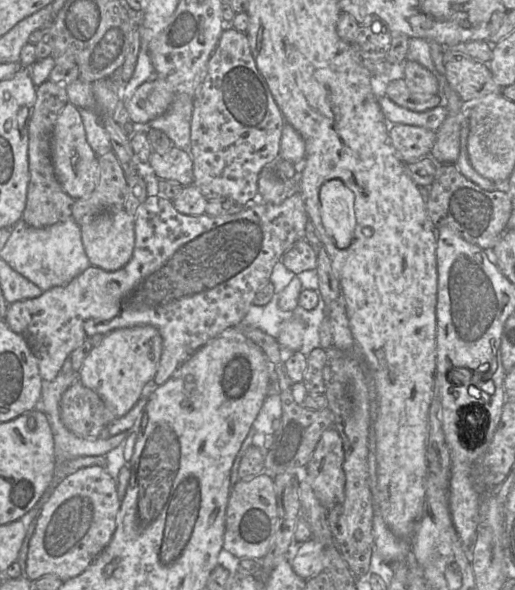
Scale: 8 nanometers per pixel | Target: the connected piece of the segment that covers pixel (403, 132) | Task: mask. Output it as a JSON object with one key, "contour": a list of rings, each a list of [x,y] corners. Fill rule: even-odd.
{"contour":[[[389,124],[389,138],[395,153],[404,163],[421,160],[434,146],[436,132],[418,126],[406,124]]]}

